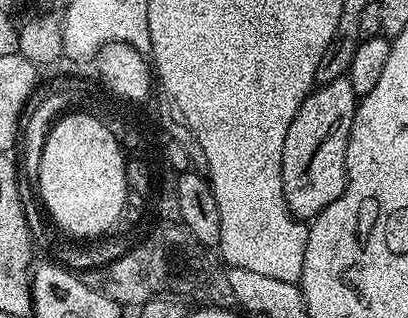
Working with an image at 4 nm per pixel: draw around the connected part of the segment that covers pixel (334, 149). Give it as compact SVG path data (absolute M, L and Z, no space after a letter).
M343 78L318 84L296 110L296 118L288 126L288 138L284 138L282 155L282 186L291 216L303 222L313 221L345 190L346 147L358 102L349 79Z

